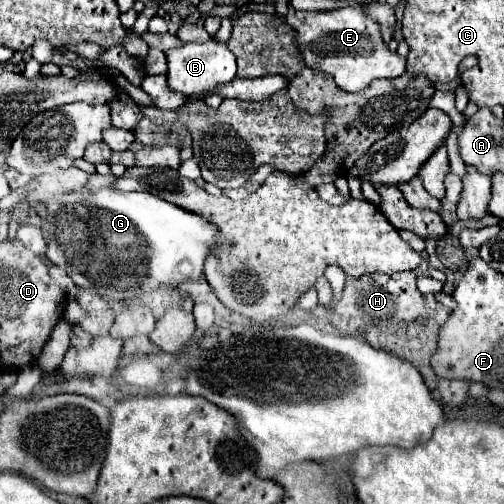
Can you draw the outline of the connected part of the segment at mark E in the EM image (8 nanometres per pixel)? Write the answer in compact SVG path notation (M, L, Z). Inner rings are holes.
M360 6L326 12L296 12L290 8L284 22L298 32L298 48L306 66L330 74L346 92L358 92L376 78L398 78L406 72L406 58L388 50L380 34L380 24L364 14Z

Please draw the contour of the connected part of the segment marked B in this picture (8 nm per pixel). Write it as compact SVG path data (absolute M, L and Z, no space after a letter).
M210 38L208 42L188 42L182 44L180 48L170 48L166 52L166 60L170 88L186 96L212 90L214 86L230 82L236 76L236 56L224 42L218 42L216 38Z

